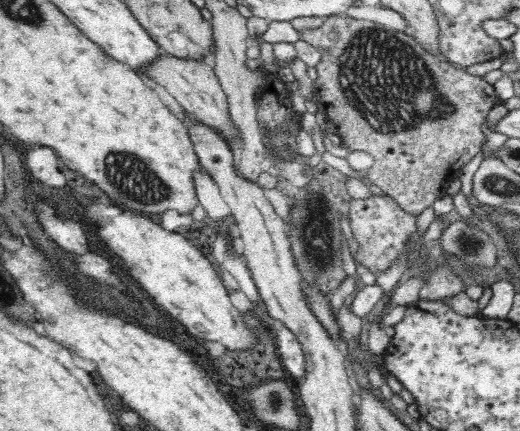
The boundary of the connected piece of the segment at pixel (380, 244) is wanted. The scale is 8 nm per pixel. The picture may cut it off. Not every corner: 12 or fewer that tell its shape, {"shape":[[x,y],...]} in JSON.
{"shape":[[386,194],[353,199],[356,259],[388,270],[418,231]]}

